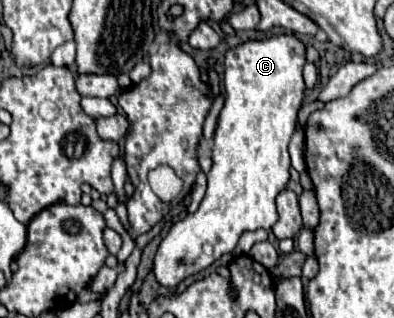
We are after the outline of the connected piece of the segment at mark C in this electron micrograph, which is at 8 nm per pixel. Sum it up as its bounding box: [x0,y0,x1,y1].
[154,35,306,287]

